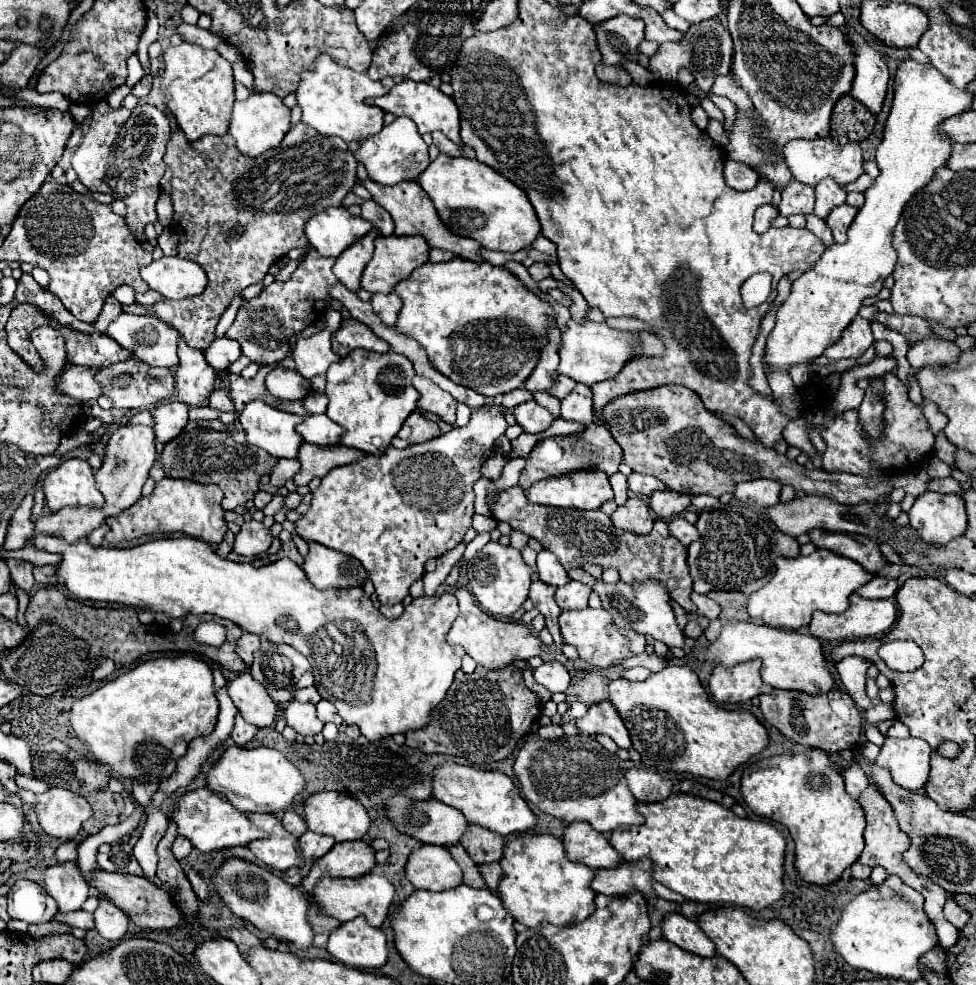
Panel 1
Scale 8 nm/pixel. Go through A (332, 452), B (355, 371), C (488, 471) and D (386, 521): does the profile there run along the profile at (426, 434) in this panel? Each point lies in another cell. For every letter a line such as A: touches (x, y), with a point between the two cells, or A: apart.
A: apart
B: touches (404, 421)
C: apart
D: touches (426, 441)

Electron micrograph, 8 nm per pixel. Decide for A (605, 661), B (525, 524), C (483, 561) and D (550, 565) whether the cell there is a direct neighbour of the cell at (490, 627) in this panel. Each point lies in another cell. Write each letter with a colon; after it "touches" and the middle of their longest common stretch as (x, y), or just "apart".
A: apart
B: apart
C: touches (481, 606)
D: apart

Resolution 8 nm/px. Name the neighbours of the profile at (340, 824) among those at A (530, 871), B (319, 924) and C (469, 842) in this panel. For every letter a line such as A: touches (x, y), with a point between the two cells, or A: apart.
A: apart
B: apart
C: apart

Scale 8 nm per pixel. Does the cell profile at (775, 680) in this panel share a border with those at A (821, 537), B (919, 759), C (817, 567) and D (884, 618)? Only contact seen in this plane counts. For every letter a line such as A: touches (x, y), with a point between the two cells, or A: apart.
A: apart
B: apart
C: touches (778, 627)
D: touches (814, 637)

